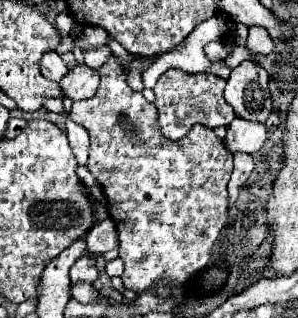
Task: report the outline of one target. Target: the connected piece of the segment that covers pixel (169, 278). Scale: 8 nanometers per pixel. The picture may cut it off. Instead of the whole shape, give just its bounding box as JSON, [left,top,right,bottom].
[70,56,232,298]

